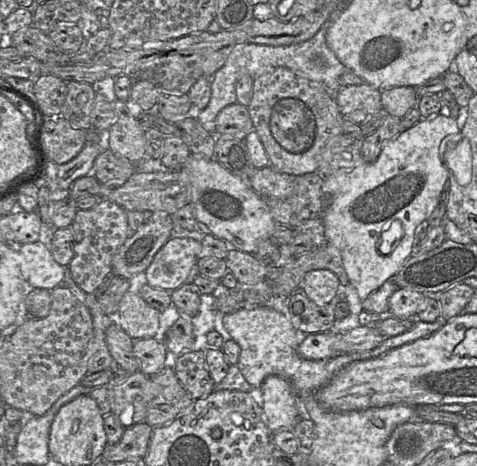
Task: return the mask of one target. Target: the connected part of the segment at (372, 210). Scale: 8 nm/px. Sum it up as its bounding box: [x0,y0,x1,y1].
[323,113,460,301]

